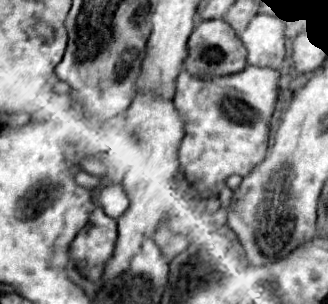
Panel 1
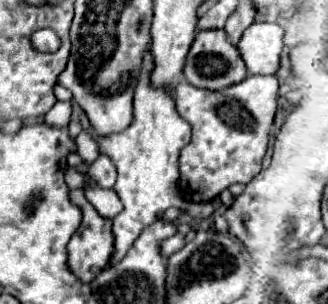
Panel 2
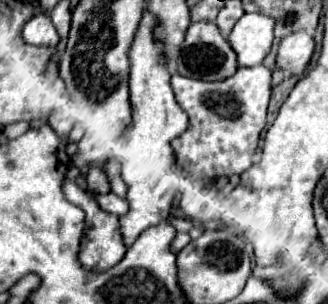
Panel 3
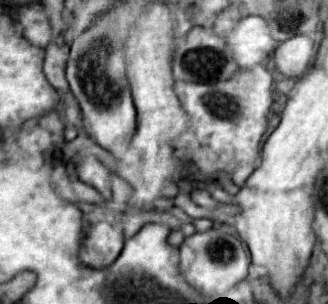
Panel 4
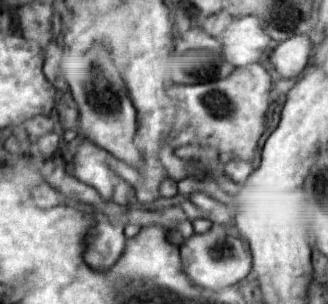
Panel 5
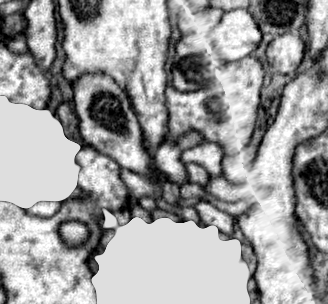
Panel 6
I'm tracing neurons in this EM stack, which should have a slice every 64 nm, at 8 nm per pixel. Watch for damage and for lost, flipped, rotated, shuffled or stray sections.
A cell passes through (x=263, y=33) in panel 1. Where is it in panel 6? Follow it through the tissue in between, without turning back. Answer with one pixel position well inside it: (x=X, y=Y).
(x=238, y=36)

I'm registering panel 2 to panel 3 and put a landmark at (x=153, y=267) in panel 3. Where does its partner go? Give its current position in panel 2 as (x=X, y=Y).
(x=148, y=269)

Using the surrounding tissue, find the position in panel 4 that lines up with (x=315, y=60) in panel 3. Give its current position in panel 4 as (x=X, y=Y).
(x=319, y=63)

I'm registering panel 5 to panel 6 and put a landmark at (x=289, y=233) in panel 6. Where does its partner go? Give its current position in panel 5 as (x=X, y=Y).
(x=294, y=237)

